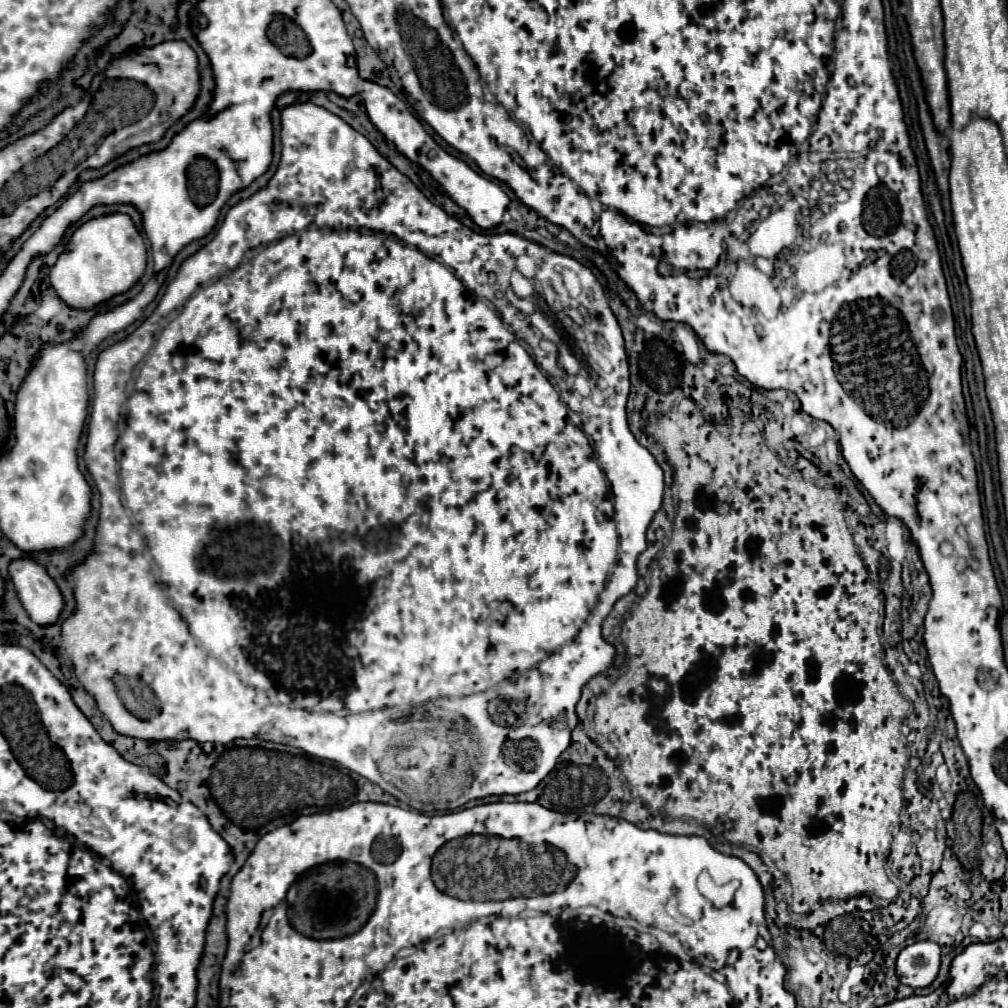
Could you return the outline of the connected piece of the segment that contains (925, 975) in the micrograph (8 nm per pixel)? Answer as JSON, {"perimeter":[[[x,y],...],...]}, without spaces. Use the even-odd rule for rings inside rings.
{"perimeter":[[[924,940],[906,946],[896,958],[896,974],[902,984],[926,988],[932,984],[940,968],[940,948],[936,942]]]}

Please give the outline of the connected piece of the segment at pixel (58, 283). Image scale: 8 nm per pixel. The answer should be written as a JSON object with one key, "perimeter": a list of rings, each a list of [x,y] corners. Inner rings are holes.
{"perimeter":[[[122,212],[104,214],[80,224],[56,264],[50,268],[50,282],[56,294],[74,308],[92,308],[118,292],[126,292],[144,274],[146,246],[132,218]]]}

